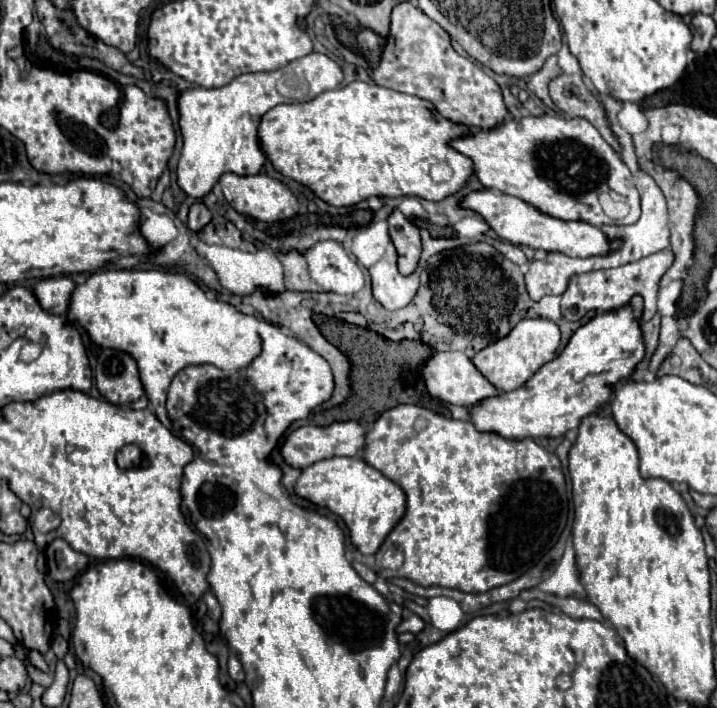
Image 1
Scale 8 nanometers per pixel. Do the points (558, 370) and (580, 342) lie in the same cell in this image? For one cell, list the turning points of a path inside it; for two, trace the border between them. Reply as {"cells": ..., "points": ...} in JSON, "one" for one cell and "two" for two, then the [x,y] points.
{"cells":"one","points":[[564,367],[583,363]]}

